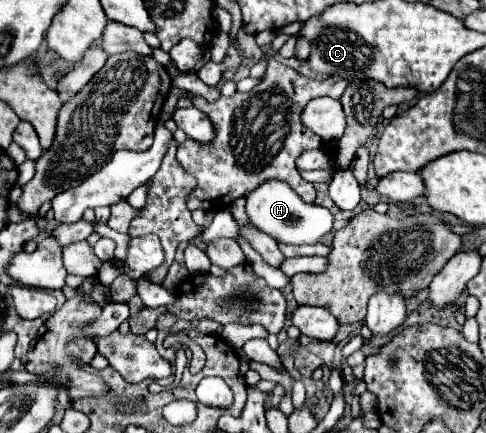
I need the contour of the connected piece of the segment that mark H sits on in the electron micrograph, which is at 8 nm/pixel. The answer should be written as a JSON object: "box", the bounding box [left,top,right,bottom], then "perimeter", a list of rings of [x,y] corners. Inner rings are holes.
{"box":[247,181,333,245],"perimeter":[[[275,181],[263,183],[259,185],[259,189],[253,189],[247,195],[247,217],[259,231],[289,245],[319,243],[321,237],[327,235],[333,227],[333,215],[329,213],[329,209],[315,203],[303,203],[295,195],[295,191],[287,187],[287,183],[275,183]]]}

